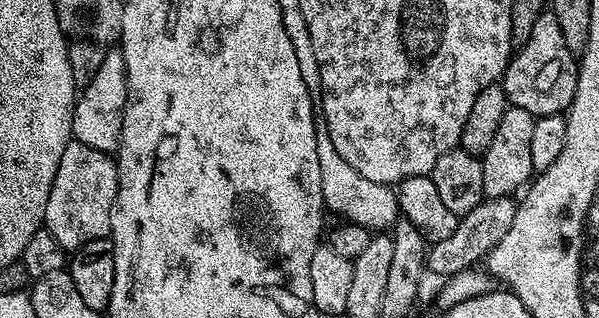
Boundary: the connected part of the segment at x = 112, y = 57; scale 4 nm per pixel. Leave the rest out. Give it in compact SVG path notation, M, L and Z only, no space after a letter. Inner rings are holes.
M109 50L97 64L93 77L84 81L77 102L73 106L72 139L100 148L102 152L116 153L121 146L123 114L129 99L127 98L127 66L120 50Z

